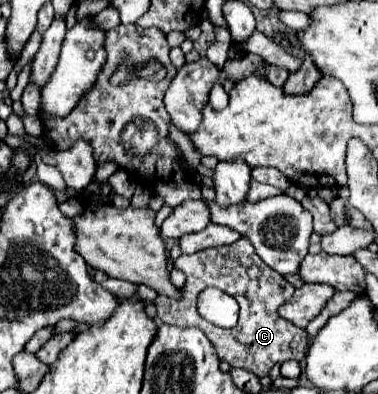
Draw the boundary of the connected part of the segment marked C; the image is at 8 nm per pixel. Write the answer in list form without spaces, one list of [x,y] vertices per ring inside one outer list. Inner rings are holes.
[[[242,237],[232,245],[202,249],[194,255],[180,255],[174,261],[174,267],[186,275],[186,283],[184,287],[180,287],[180,299],[170,299],[162,295],[156,297],[154,307],[162,323],[178,327],[200,327],[212,341],[222,361],[228,361],[232,367],[246,369],[256,377],[266,377],[276,363],[282,363],[286,359],[302,361],[306,357],[306,331],[298,329],[284,317],[278,317],[278,309],[294,295],[296,289],[254,253],[250,241]],[[206,287],[218,287],[238,301],[240,319],[236,327],[222,329],[198,315],[196,295]]]

